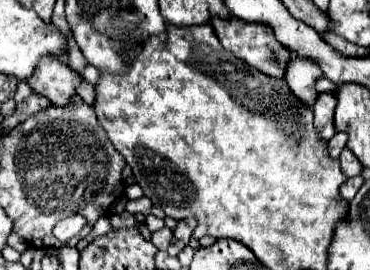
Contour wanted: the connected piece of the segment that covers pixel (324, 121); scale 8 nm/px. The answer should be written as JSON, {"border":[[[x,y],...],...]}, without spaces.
{"border":[[[321,92],[313,104],[313,112],[315,112],[315,128],[319,130],[319,136],[329,140],[335,134],[335,126],[333,126],[333,112],[335,112],[335,92]]]}

